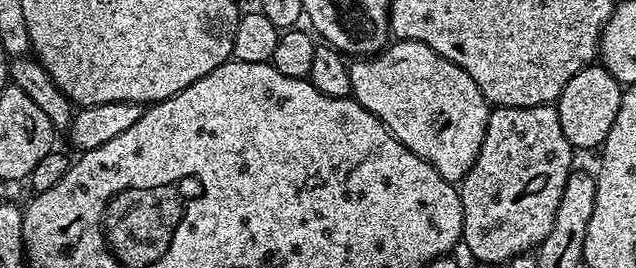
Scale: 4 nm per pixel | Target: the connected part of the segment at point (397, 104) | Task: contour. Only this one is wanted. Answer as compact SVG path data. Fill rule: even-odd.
M395 40L382 54L350 63L355 101L373 112L405 148L424 158L446 182L458 184L473 168L485 140L489 103L469 72L420 42Z

